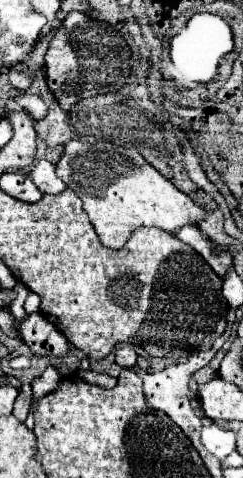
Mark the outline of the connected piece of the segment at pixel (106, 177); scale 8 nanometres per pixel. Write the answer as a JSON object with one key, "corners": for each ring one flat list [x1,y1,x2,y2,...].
{"corners":[[68,142,56,166,58,176,84,202,84,210,100,236,102,244,120,250,140,226,156,226,174,232,182,226,198,224,206,218,206,210,180,192,168,178,150,166,142,154,116,144]]}

